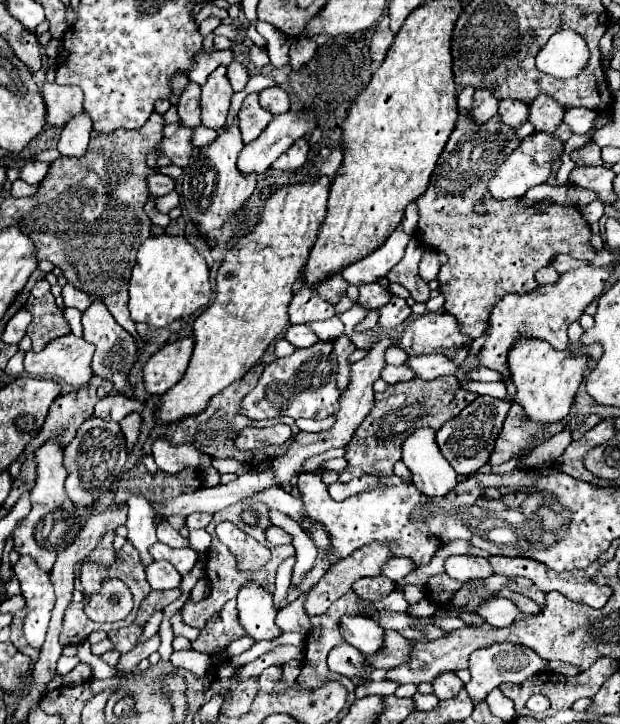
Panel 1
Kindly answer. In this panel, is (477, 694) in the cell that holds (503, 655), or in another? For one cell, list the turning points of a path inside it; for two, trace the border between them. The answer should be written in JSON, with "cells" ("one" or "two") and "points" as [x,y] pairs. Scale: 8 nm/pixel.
{"cells":"one","points":[[487,674]]}

